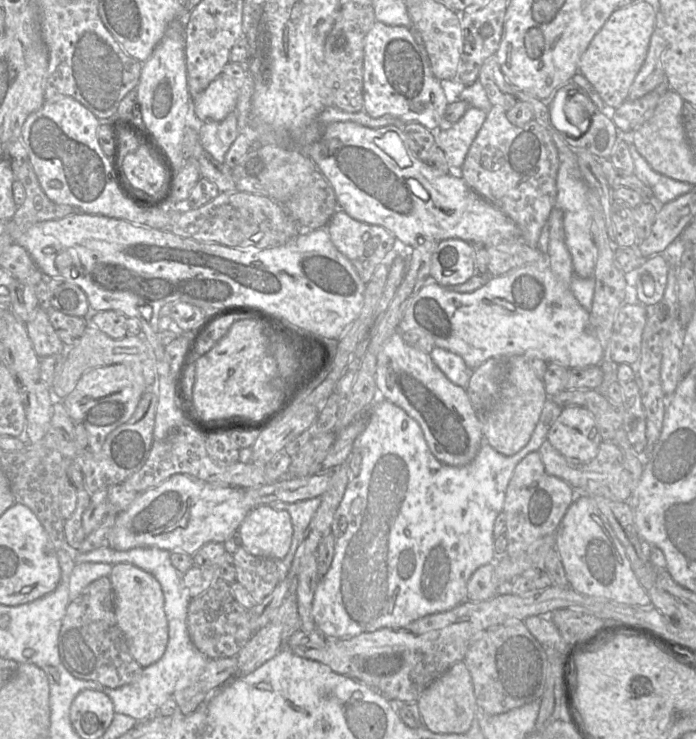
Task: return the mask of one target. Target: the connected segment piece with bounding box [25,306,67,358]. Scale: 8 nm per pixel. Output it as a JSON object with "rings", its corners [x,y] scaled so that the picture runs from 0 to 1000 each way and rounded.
{"rings":[[[56,414],[49,429],[37,436],[36,441],[56,484],[93,479],[96,470],[85,457],[62,417]]]}

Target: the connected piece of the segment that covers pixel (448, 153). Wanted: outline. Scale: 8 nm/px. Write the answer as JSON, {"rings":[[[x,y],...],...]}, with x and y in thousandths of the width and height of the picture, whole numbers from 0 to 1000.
{"rings":[[[675,145],[661,162],[645,173],[625,179],[625,192],[632,199],[645,225],[644,235],[662,238],[662,226],[674,200],[698,162],[700,152]]]}

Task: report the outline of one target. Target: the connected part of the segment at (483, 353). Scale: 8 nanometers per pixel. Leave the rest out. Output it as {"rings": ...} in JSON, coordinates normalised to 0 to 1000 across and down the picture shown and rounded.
{"rings":[[[766,356],[741,363],[728,371],[705,375],[688,391],[659,396],[615,376],[603,394],[589,406],[573,449],[608,449],[618,455],[625,470],[662,482],[670,494],[682,501],[703,486],[730,486],[753,480],[774,484],[787,493],[800,491],[815,499],[861,494],[868,482],[865,465],[848,437],[846,421],[829,407],[818,388],[797,373],[786,356]]]}

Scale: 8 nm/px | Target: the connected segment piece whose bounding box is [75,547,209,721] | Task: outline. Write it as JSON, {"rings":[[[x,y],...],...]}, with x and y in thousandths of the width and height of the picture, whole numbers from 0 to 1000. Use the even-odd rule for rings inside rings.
{"rings":[[[159,740],[142,742],[122,748],[114,748],[108,762],[139,760],[159,765],[184,762],[213,774],[231,792],[236,805],[236,824],[241,842],[241,870],[234,888],[216,901],[205,903],[201,916],[191,924],[170,930],[151,930],[149,936],[161,947],[164,962],[180,966],[197,976],[211,974],[227,968],[230,955],[249,939],[276,927],[292,909],[300,890],[287,882],[276,870],[269,850],[269,829],[274,809],[261,789],[261,778],[247,765],[246,747],[226,740],[195,740],[181,746]]]}

